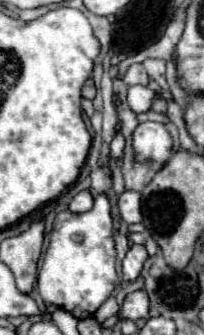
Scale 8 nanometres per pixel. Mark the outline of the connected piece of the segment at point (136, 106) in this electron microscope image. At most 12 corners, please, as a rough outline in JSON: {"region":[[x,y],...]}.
{"region":[[153,89],[127,91],[127,105],[133,113],[147,113],[151,101],[159,97]]}

